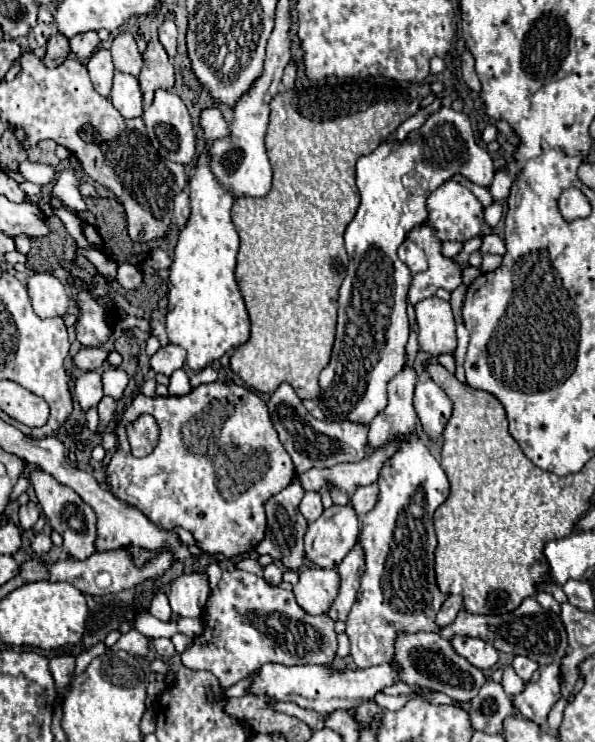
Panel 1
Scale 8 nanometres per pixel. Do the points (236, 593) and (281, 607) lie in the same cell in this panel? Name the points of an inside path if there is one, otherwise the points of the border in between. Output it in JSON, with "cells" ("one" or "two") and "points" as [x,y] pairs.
{"cells":"one","points":[[273,605]]}

